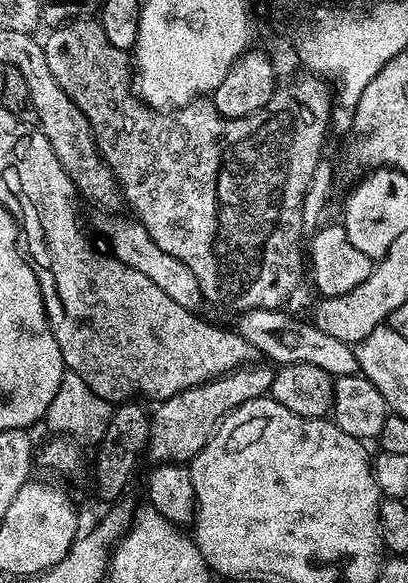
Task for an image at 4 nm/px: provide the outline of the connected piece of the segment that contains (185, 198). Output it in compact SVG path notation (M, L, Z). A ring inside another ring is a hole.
M94 18L72 20L53 29L50 37L45 37L44 47L48 58L48 67L56 82L64 86L64 94L84 110L84 118L94 131L96 146L102 154L102 159L108 162L112 174L118 179L118 187L122 193L122 199L128 205L134 207L133 215L152 234L152 242L172 254L172 258L178 258L196 274L200 282L203 301L211 300L222 308L231 308L234 314L247 312L250 308L276 308L281 309L282 304L298 288L298 279L304 276L304 236L302 240L302 211L308 208L306 193L312 180L312 172L316 164L323 160L322 147L326 144L326 127L330 124L330 100L332 104L332 88L323 77L313 74L302 74L299 80L291 84L283 83L272 94L268 106L256 110L256 114L248 114L244 118L224 118L218 113L216 106L209 99L199 98L183 108L173 110L159 110L143 104L132 87L132 60L127 52L112 46L108 42L108 34L104 34L101 23Z

